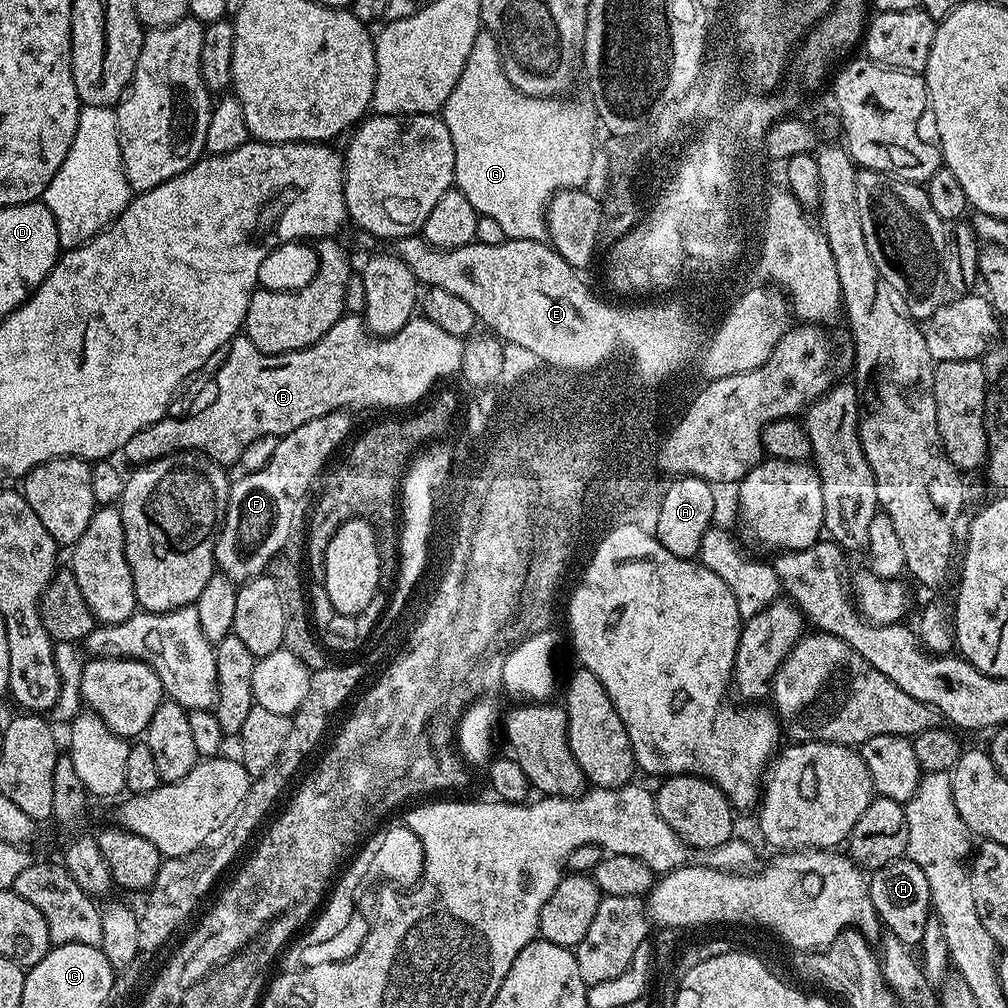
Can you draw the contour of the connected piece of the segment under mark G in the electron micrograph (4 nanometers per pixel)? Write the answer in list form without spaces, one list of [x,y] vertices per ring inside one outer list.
[[[482,30],[474,38],[474,46],[470,46],[470,54],[466,57],[466,66],[462,66],[462,74],[458,77],[458,82],[454,85],[454,90],[450,90],[450,98],[446,98],[442,109],[442,119],[446,130],[450,130],[450,142],[454,142],[454,174],[456,175],[454,184],[462,194],[466,194],[466,199],[470,201],[470,206],[486,218],[494,218],[498,226],[502,226],[505,237],[509,240],[548,240],[548,203],[551,202],[556,193],[567,188],[584,188],[587,182],[587,174],[594,163],[598,146],[591,143],[592,124],[590,123],[589,110],[583,107],[573,107],[572,98],[561,98],[558,96],[527,96],[522,94],[506,78],[504,67],[500,61],[500,45],[497,44],[495,36],[487,30]]]

